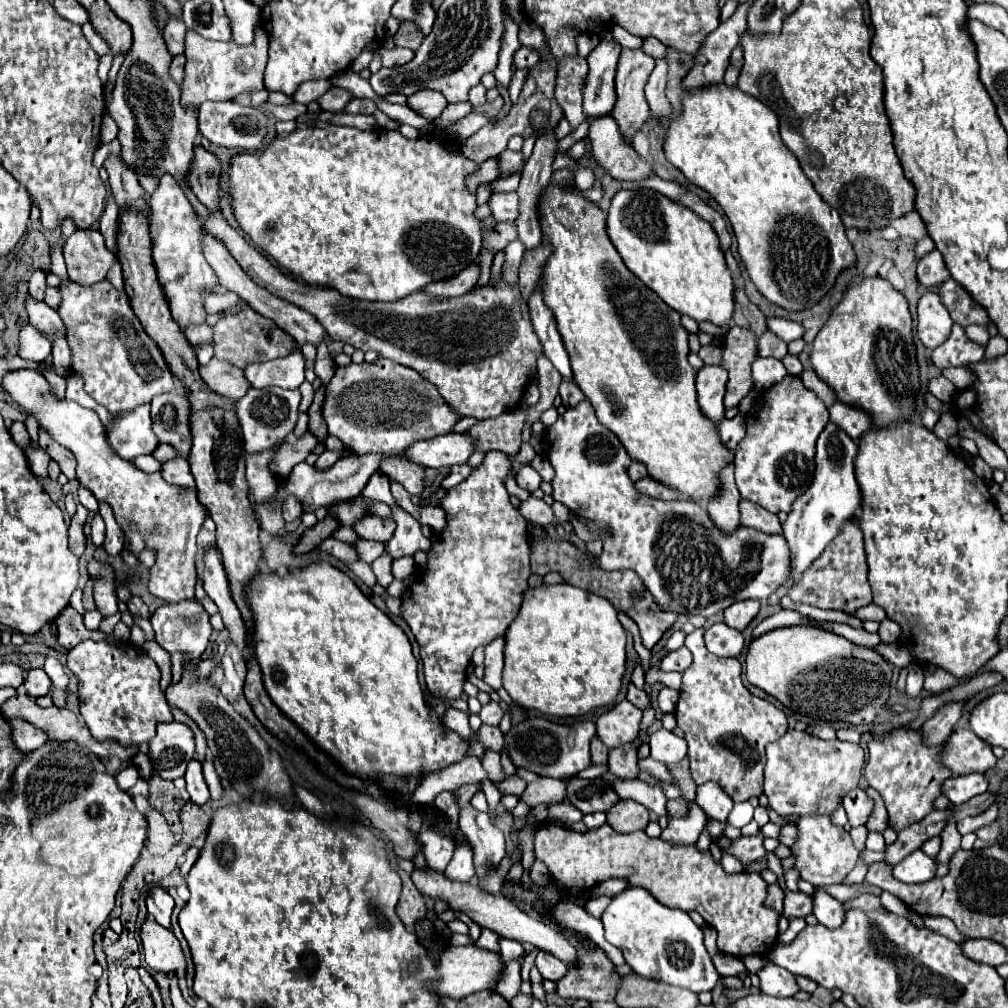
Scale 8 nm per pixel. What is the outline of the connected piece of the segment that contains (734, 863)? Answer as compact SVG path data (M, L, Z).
M723 854L720 863L723 869L729 874L743 871L743 865L741 861L739 861L736 857L732 855Z

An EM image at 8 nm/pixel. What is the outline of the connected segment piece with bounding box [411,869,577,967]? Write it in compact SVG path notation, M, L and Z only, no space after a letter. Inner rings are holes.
M415 869L415 873L411 877L413 877L415 887L421 893L425 893L425 895L429 895L433 899L443 897L445 901L449 901L451 909L455 909L455 911L459 909L461 913L469 915L477 925L495 931L499 937L515 939L519 943L531 943L533 947L555 955L557 959L561 959L569 967L577 965L577 947L571 945L553 925L545 925L543 921L537 921L537 919L529 917L527 913L523 913L515 903L511 903L511 899L507 899L503 895L491 895L487 891L481 891L473 883L451 883L449 879L445 879L443 873L437 873L437 871L431 871L431 869L425 869L425 871Z

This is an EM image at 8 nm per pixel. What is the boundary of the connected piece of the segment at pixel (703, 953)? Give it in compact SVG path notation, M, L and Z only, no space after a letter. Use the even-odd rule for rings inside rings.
M627 887L611 899L601 921L605 927L605 939L623 949L627 965L637 975L671 983L697 995L715 989L719 973L703 945L703 931L685 911L673 911L661 905L649 891L641 887Z

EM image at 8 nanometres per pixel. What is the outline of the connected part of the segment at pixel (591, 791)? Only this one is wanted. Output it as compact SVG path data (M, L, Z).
M573 777L567 783L567 801L573 803L581 813L597 813L597 811L607 813L609 807L613 807L613 803L621 801L621 797L609 783L605 783L603 777L597 779Z

